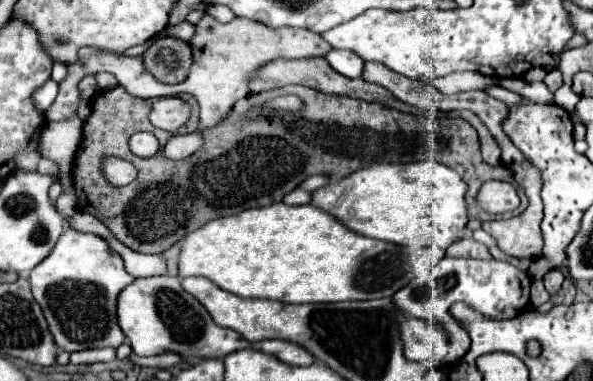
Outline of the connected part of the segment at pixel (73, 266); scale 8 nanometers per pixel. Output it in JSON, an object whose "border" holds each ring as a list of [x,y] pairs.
{"border":[[[66,229],[50,255],[30,273],[32,295],[44,311],[56,345],[62,351],[120,347],[124,333],[118,325],[116,303],[124,287],[134,279],[124,271],[124,261],[108,243],[90,233]]]}

